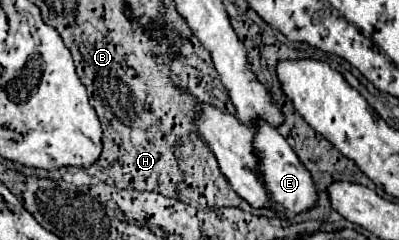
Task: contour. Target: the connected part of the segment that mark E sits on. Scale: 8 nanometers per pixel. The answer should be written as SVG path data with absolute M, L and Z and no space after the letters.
M257 121L255 125L255 151L261 157L259 167L273 203L281 205L289 213L303 213L317 205L317 187L311 173L305 169L305 165L301 165L299 157L293 153L289 143L277 133L277 129L265 125L263 121Z

